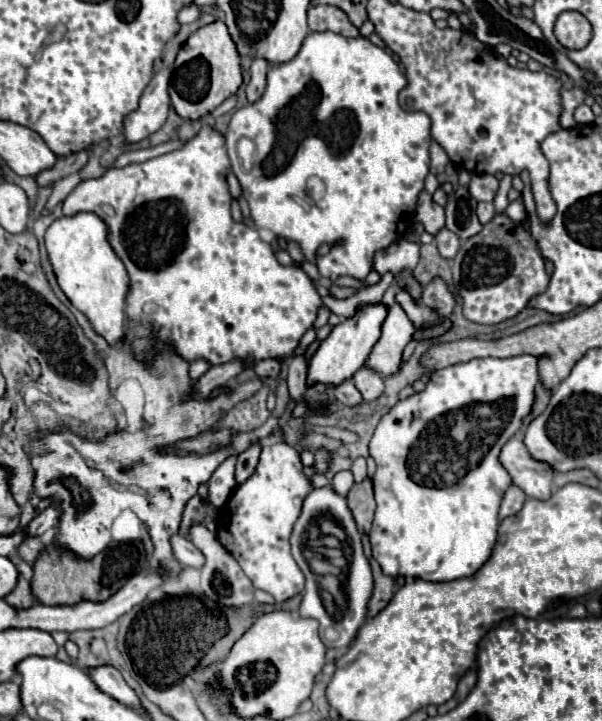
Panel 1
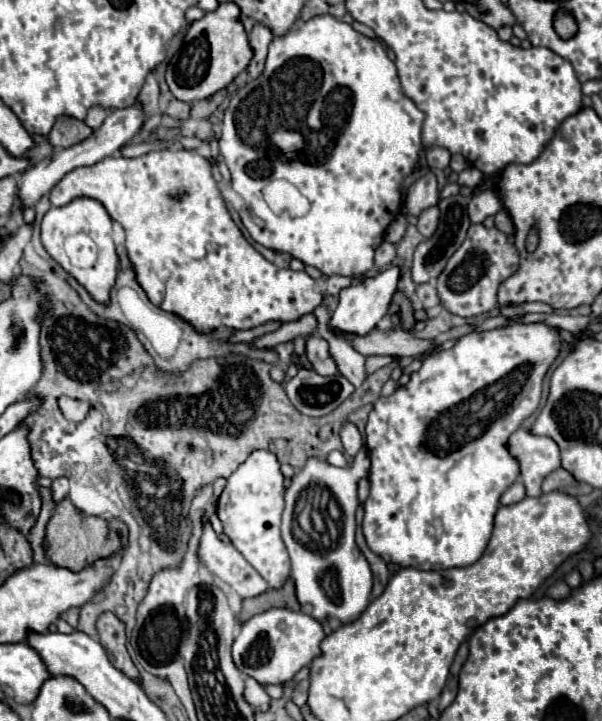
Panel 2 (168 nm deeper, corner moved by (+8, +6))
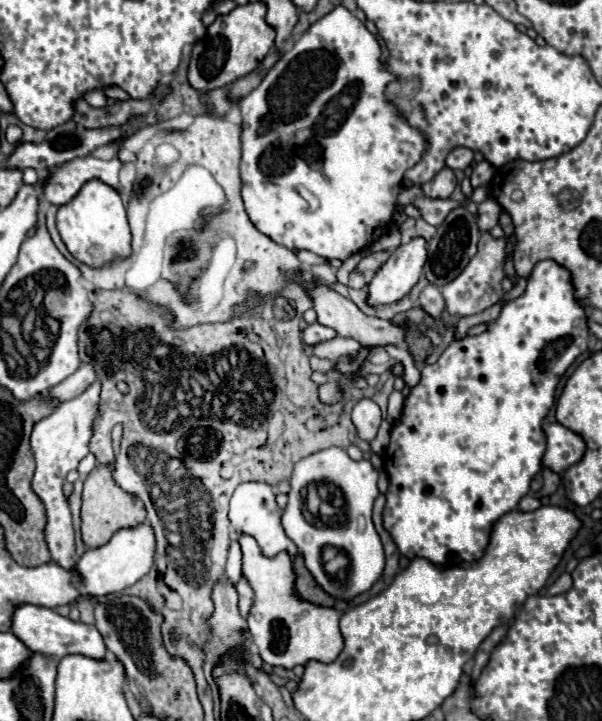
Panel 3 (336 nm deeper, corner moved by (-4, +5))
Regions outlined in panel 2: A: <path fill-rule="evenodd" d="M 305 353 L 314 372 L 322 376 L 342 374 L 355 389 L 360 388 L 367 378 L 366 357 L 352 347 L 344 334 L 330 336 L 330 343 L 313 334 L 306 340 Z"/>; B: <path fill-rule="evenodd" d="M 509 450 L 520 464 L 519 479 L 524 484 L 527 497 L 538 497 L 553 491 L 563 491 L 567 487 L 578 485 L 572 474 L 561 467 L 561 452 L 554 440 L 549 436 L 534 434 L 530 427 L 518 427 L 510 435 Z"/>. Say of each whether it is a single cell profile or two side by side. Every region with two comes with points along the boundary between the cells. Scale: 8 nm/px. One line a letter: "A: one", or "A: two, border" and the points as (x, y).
A: two, border (329, 343), (327, 351), (339, 373)
B: two, border (560, 467), (554, 469), (541, 482), (540, 489), (543, 492)

